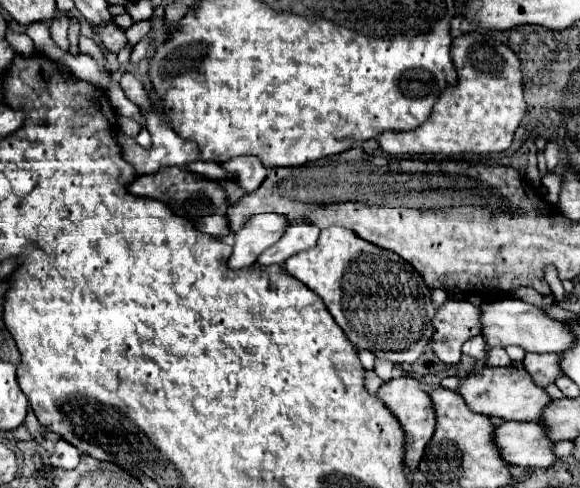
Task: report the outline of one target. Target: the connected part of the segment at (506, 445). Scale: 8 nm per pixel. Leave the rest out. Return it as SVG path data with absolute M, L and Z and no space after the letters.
M508 421L500 427L496 427L496 445L500 447L502 459L510 465L520 465L520 467L552 467L554 461L558 459L554 455L554 441L548 437L548 427L542 423L516 423Z

